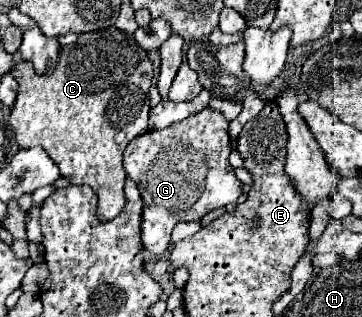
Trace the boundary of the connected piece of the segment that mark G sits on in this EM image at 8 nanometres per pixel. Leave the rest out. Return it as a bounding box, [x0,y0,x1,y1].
[123,108,241,254]

